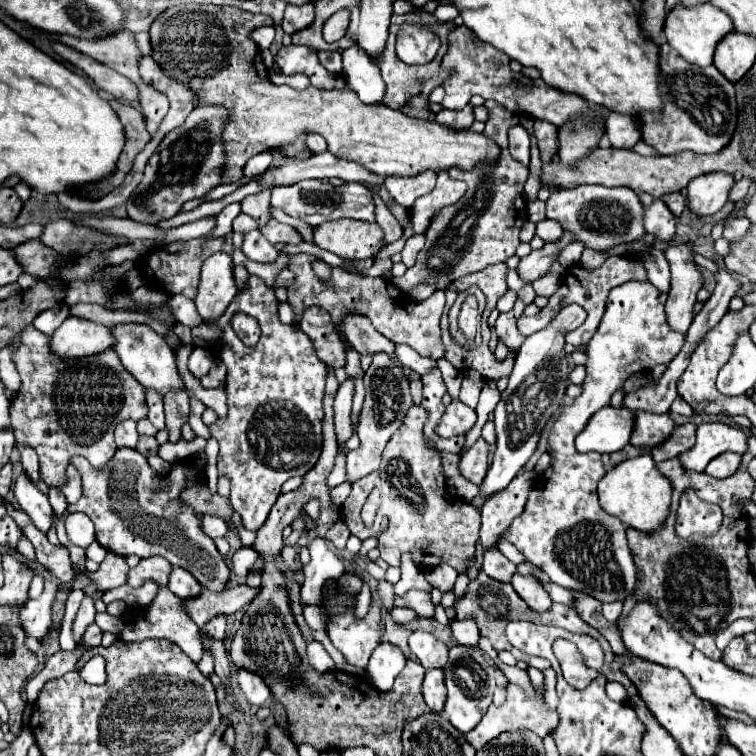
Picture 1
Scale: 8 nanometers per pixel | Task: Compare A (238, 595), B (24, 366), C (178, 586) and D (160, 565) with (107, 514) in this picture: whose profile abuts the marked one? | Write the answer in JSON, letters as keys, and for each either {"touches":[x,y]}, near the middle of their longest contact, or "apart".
{"A":{"touches":[214,591]},"B":{"touches":[92,460]},"C":{"touches":[190,573]},"D":{"touches":[160,556]}}

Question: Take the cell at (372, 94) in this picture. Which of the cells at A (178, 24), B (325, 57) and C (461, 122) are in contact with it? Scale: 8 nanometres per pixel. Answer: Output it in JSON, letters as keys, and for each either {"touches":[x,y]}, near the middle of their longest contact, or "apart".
{"A":{"touches":[361,98]},"B":{"touches":[341,63]},"C":"apart"}

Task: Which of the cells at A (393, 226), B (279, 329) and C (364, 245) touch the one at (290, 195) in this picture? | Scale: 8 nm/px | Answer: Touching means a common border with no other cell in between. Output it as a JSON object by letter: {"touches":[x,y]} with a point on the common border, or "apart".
{"A":{"touches":[373,204]},"B":"apart","C":{"touches":[345,217]}}

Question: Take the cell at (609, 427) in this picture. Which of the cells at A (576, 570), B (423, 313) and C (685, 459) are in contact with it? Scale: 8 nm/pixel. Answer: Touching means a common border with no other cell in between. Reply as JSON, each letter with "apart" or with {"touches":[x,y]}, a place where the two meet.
{"A":{"touches":[582,429]},"B":"apart","C":"apart"}

